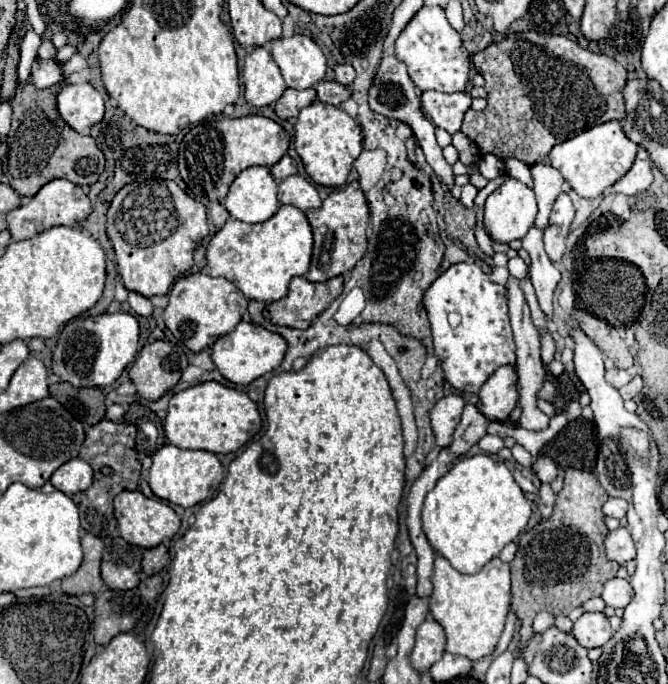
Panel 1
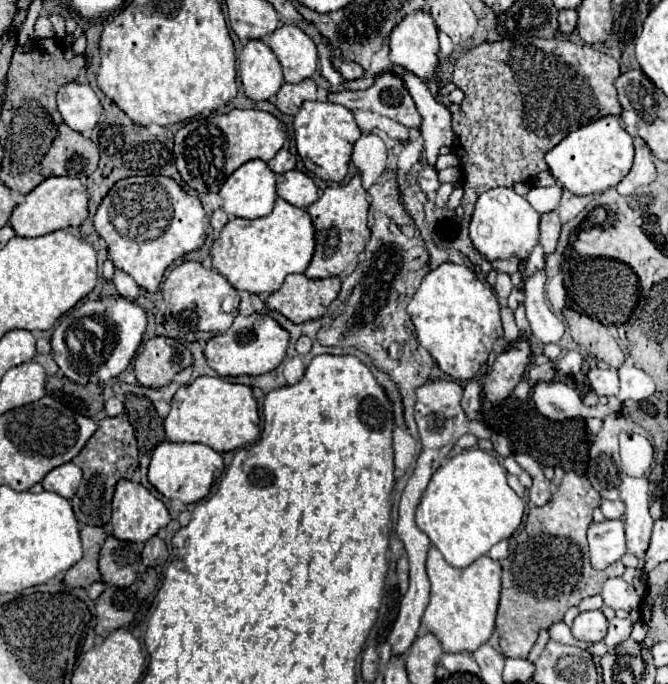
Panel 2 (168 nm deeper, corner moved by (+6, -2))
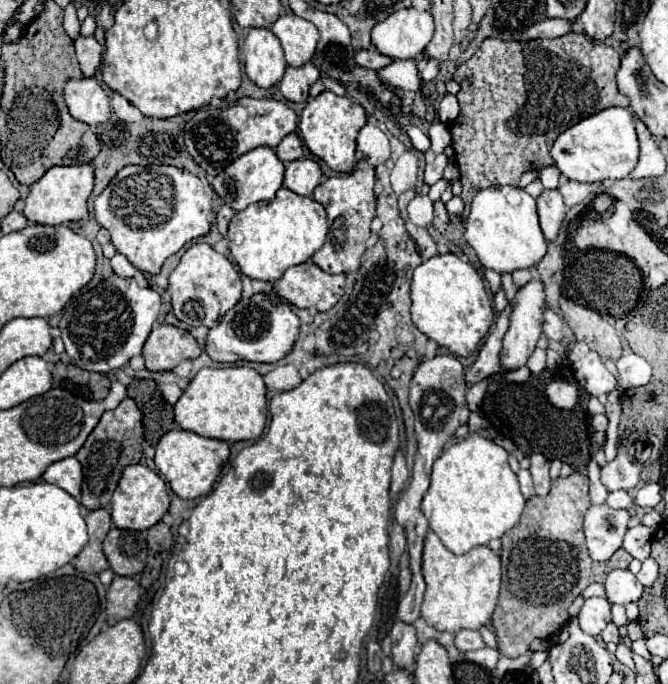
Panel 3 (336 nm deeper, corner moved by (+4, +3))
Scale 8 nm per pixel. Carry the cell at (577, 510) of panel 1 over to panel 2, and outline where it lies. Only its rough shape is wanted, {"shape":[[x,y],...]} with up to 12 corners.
{"shape":[[566,472],[508,540],[496,618],[504,656],[600,594],[586,530],[600,500]]}

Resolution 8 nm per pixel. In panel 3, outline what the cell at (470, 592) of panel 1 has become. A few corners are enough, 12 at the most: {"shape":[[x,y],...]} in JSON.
{"shape":[[434,531],[422,551],[422,617],[458,633],[490,621],[500,557],[454,555]]}

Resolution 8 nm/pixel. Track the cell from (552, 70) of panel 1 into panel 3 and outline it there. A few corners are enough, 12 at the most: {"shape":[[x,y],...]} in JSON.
{"shape":[[574,31],[482,41],[454,73],[466,203],[554,165],[620,55]]}

